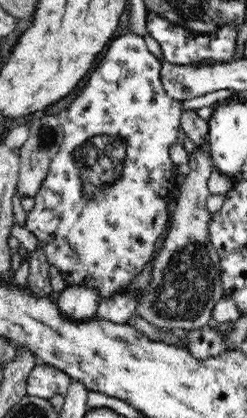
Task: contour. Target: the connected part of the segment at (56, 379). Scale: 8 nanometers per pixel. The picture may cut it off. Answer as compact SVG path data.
M38 363L27 377L26 393L49 400L55 395L65 395L71 377L48 363Z

